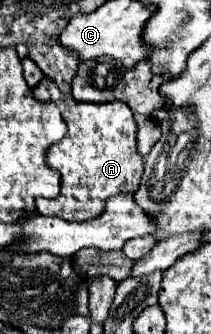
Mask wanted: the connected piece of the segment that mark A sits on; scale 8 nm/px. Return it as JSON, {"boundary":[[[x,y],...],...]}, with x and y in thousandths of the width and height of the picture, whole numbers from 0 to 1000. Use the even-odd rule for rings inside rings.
{"boundary":[[[209,237],[190,254],[171,254],[152,266],[161,290],[199,308],[265,308],[294,356],[322,374],[322,398],[313,410],[265,428],[256,440],[227,446],[227,494],[256,500],[284,530],[294,530],[294,566],[284,584],[265,596],[171,596],[171,626],[180,644],[246,644],[246,650],[284,650],[303,662],[417,662],[464,650],[493,620],[512,590],[550,584],[550,578],[645,578],[654,542],[664,542],[664,512],[682,500],[682,476],[645,446],[645,362],[635,344],[616,332],[616,320],[578,302],[531,302],[531,308],[360,308],[360,296],[341,296],[341,284],[294,278],[265,249],[246,249],[237,237]]]}

